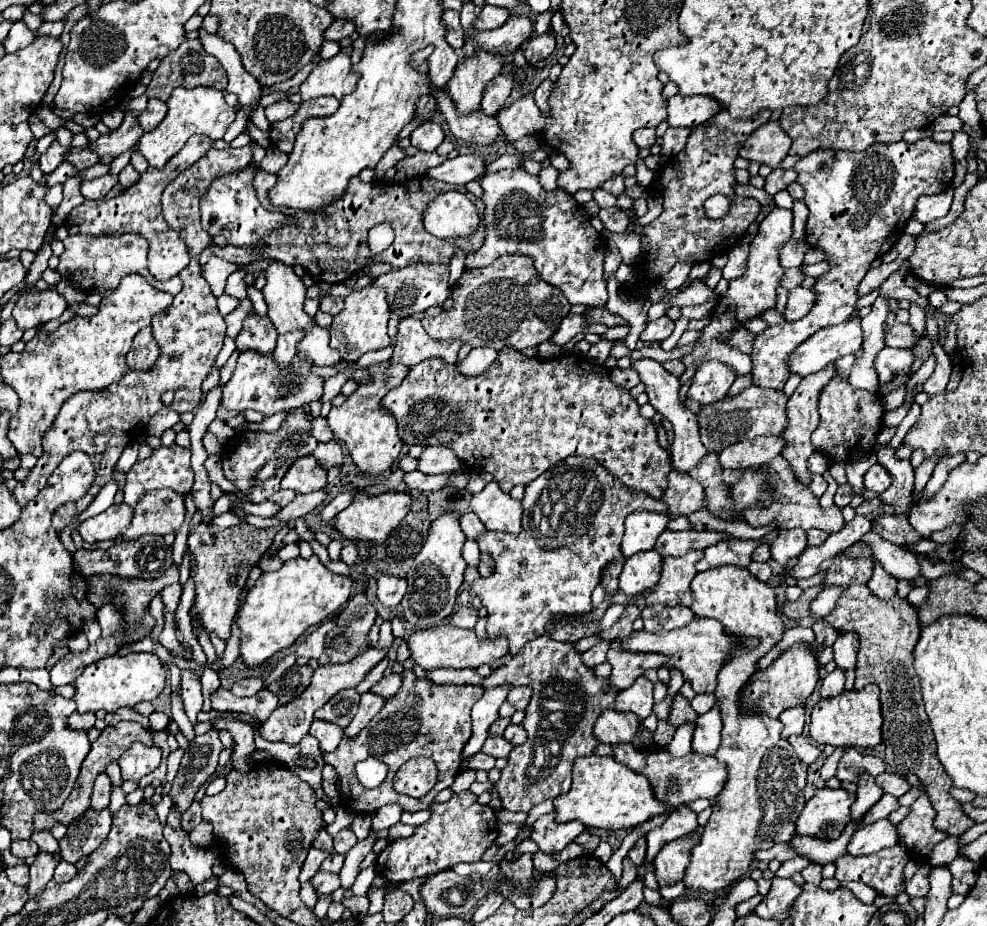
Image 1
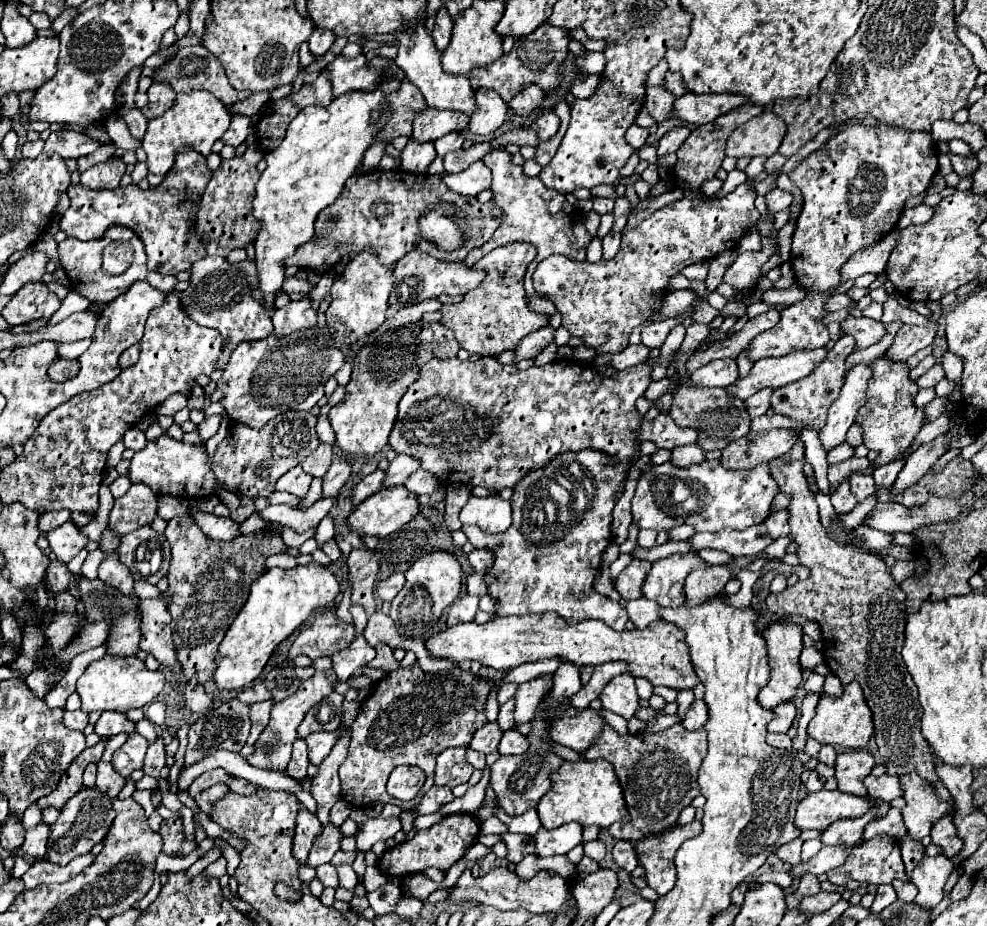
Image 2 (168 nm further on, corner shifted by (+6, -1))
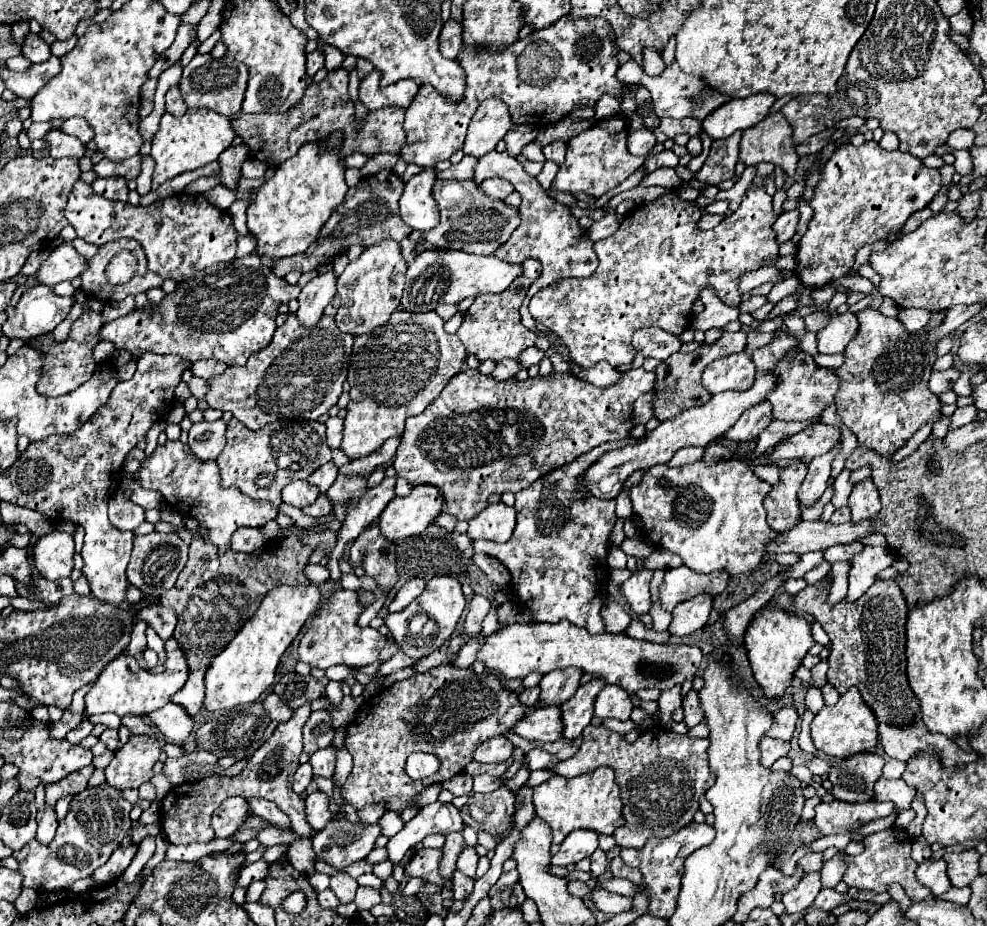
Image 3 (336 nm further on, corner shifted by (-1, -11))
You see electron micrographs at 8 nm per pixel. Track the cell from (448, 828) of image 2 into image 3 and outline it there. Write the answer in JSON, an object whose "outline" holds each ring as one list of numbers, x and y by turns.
{"outline":[[422,848,412,856,404,872,408,878,420,876,440,888,452,888,452,878,446,880,440,874,440,860,442,860,442,848]]}

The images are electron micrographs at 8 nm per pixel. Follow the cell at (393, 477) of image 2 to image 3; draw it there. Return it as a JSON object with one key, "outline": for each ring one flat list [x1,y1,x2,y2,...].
{"outline":[[398,476,384,478,382,484,378,484,376,488,368,488,368,492,360,498,356,508,354,506,346,508,346,522,338,532,338,542,336,542,332,556,328,558,328,564,326,564,332,580,339,581,341,577,339,560,344,554,344,546,348,542,352,542,354,538,358,538,358,534,368,524,372,524,380,516,380,512,386,508,386,504,396,496,396,492,394,492,396,480,398,480]]}

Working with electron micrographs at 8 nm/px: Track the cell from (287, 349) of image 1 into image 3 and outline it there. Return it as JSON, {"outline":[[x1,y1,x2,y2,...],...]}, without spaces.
{"outline":[[332,272,318,274,314,280,310,280,298,296,300,302,300,308,296,312,298,322,302,322,302,326,316,326,324,314,324,308,332,302,334,294,336,278]]}

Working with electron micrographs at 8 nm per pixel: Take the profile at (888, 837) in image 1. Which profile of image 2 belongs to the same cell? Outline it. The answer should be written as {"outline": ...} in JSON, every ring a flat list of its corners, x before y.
{"outline":[[823,846,819,850,819,854,815,854,811,860,807,862,799,862,791,866,791,874,797,878,803,878,805,874,823,874,829,872,833,868,837,868,839,864,843,864,843,860,847,860,847,852,851,852,851,848,829,848]]}

